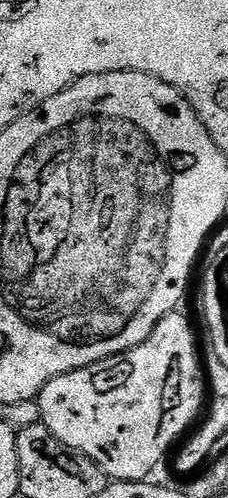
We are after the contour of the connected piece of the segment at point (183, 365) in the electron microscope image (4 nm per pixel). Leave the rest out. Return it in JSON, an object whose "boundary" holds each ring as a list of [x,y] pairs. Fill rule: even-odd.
{"boundary":[[[177,311],[165,315],[156,324],[152,334],[138,343],[138,347],[102,359],[90,367],[58,375],[58,379],[50,379],[50,383],[42,387],[38,404],[43,425],[63,445],[86,455],[111,480],[143,481],[151,478],[152,472],[159,467],[160,460],[167,455],[168,448],[172,444],[175,446],[201,416],[206,401],[202,353],[198,345],[196,349],[196,337],[192,334],[191,323],[182,314],[183,312]]]}

